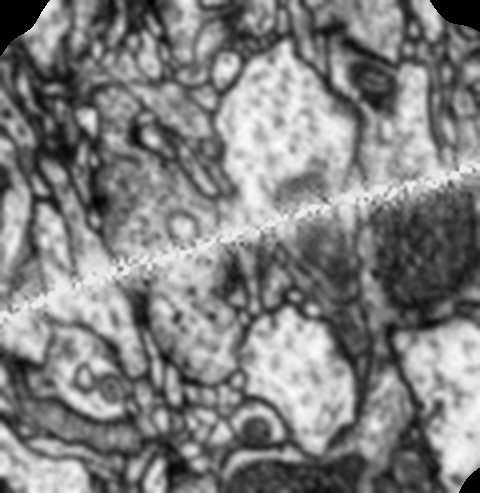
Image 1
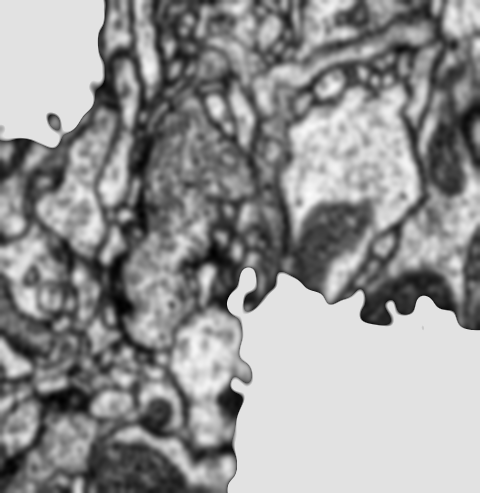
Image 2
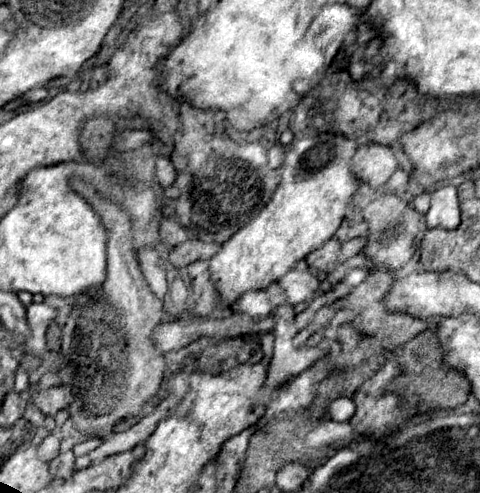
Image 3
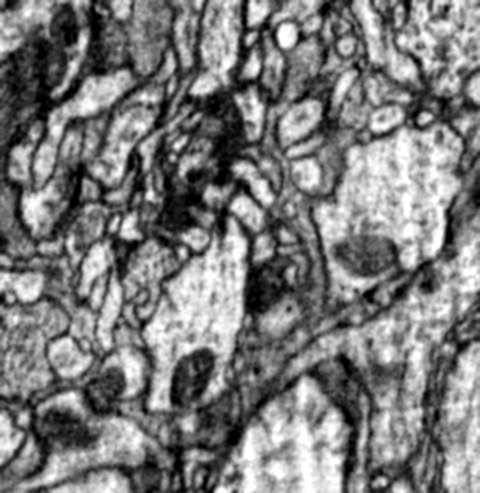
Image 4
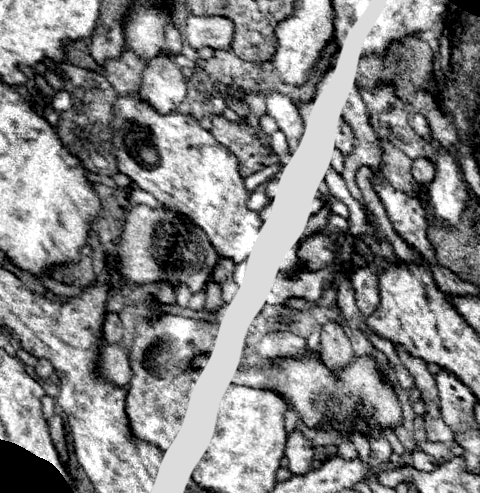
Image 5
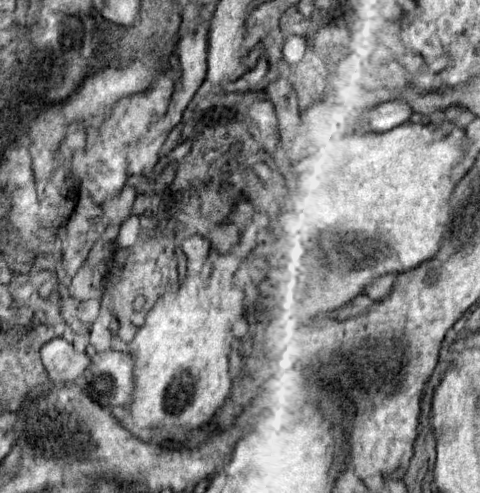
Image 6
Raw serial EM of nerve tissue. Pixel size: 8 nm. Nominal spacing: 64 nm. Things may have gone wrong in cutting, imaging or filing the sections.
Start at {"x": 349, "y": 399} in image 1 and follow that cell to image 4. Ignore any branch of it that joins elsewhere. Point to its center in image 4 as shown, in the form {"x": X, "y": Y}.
{"x": 192, "y": 339}

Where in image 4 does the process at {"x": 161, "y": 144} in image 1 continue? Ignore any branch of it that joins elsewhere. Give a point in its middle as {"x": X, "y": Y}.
{"x": 253, "y": 110}

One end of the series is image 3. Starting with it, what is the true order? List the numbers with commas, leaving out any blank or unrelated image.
3, 5, 4, 6, 2, 1

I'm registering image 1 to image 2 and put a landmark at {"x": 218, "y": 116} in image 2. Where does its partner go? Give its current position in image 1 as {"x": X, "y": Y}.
{"x": 147, "y": 148}

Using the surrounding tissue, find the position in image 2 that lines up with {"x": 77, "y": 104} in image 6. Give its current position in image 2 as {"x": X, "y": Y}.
{"x": 34, "y": 162}

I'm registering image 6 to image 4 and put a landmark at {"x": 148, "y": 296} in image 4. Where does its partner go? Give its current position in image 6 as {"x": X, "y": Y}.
{"x": 145, "y": 303}

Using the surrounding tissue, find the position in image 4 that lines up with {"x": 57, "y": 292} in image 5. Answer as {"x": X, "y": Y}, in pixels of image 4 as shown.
{"x": 367, "y": 373}

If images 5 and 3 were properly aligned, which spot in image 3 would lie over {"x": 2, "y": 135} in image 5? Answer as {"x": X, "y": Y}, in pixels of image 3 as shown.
{"x": 315, "y": 16}

